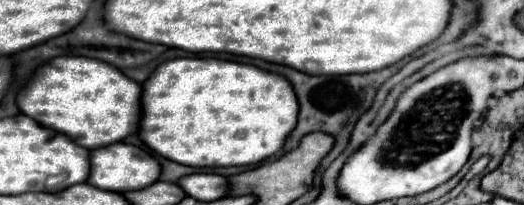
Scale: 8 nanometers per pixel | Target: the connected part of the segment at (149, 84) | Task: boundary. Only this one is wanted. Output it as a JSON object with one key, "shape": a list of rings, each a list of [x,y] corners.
{"shape":[[[183,57],[161,63],[143,83],[139,139],[161,157],[189,167],[257,165],[275,155],[297,125],[297,99],[281,75],[253,65]]]}

